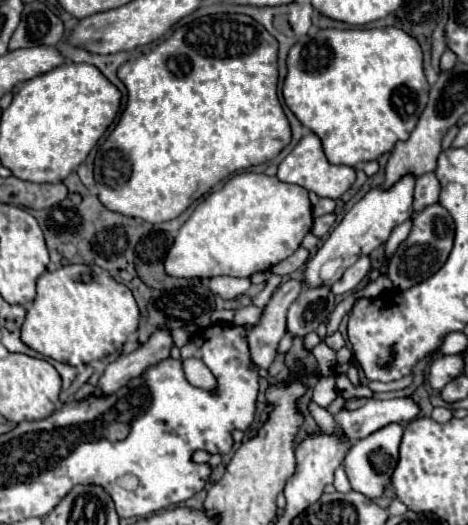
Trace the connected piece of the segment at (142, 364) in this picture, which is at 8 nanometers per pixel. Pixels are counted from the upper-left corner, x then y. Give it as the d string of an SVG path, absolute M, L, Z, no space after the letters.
M166 329L154 331L150 339L140 345L130 355L120 355L114 363L110 363L98 381L96 395L110 395L118 391L118 387L124 387L130 379L142 375L148 367L158 365L160 361L170 357L170 349L174 347L172 335Z

